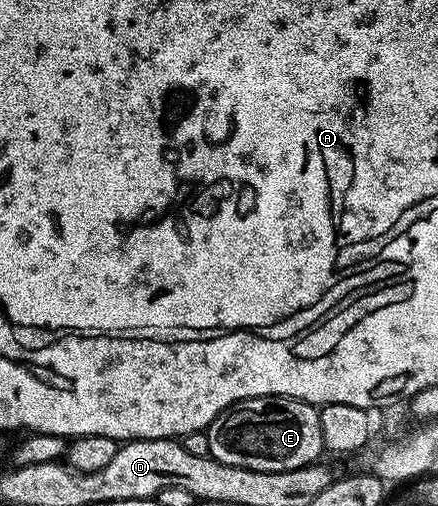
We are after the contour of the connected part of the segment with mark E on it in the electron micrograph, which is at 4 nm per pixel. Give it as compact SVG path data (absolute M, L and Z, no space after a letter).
M246 398L232 404L210 420L204 432L208 436L210 457L236 468L248 468L256 472L284 472L308 466L319 461L324 454L322 433L320 432L319 407L295 398Z

